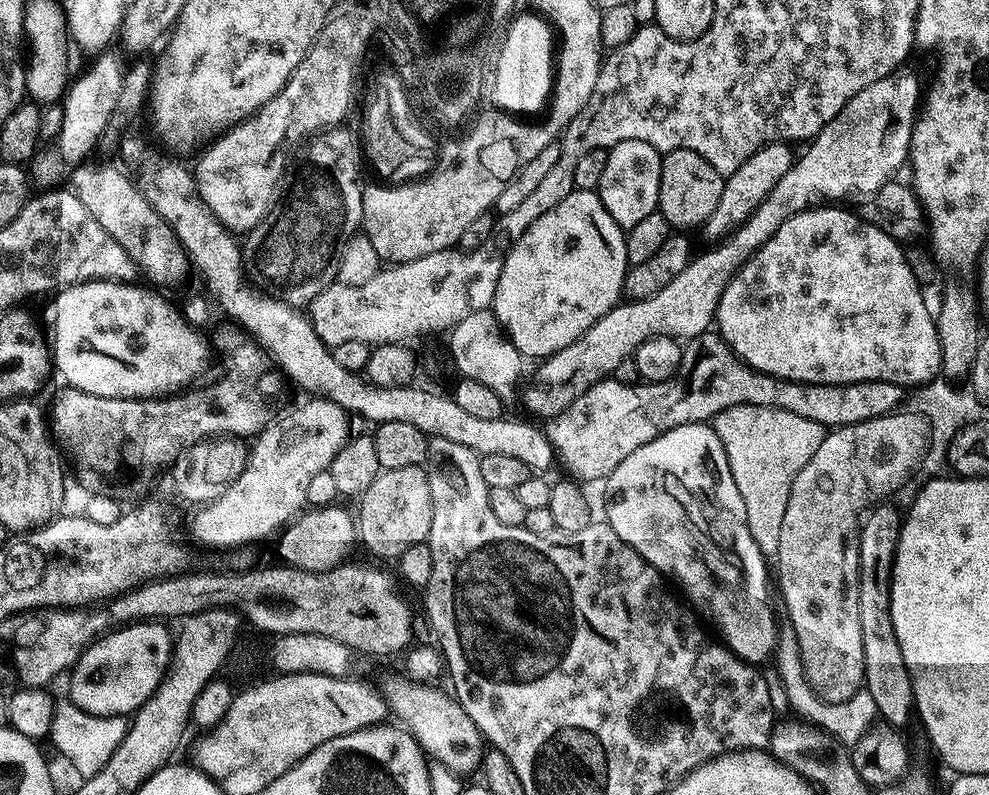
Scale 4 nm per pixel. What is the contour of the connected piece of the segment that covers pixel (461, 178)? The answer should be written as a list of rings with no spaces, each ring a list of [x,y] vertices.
[[[483,120],[480,128],[476,128],[476,136],[468,140],[468,152],[464,152],[464,168],[456,168],[456,172],[448,172],[448,176],[440,176],[440,180],[420,178],[417,184],[400,184],[397,188],[364,188],[362,198],[363,235],[368,236],[377,251],[379,259],[389,265],[406,263],[409,260],[422,259],[436,251],[459,245],[474,218],[483,211],[491,209],[496,199],[504,192],[504,187],[511,180],[517,179],[525,162],[533,160],[538,150],[553,139],[548,128],[532,128],[523,124],[520,128],[512,128],[506,120]]]

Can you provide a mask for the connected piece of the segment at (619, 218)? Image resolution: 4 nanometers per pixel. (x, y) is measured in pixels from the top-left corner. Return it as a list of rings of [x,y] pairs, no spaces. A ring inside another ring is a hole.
[[[623,140],[608,149],[606,170],[602,170],[598,195],[610,218],[621,228],[633,228],[642,218],[660,207],[660,175],[662,153],[650,142]]]

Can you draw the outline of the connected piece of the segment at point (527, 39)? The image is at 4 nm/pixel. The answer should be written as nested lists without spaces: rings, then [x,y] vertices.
[[[519,13],[508,27],[503,43],[504,56],[508,58],[508,72],[498,72],[496,91],[491,91],[490,100],[500,104],[510,114],[530,114],[547,105],[554,77],[554,32],[541,16]]]

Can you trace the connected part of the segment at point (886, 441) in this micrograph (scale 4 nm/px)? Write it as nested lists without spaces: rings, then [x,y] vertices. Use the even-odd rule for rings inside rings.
[[[893,410],[887,416],[870,418],[866,422],[857,424],[842,424],[833,427],[827,433],[818,446],[814,458],[802,466],[798,478],[794,478],[792,489],[790,490],[790,502],[786,502],[786,514],[782,517],[782,532],[778,534],[778,554],[774,557],[776,572],[780,575],[780,592],[784,595],[784,608],[788,611],[790,630],[796,636],[796,646],[800,651],[800,662],[804,667],[804,676],[808,680],[808,685],[815,690],[816,695],[828,704],[840,704],[844,700],[861,691],[864,684],[864,655],[862,654],[862,625],[858,622],[858,550],[860,549],[860,530],[862,527],[862,517],[873,506],[881,503],[891,494],[899,493],[900,487],[906,483],[916,471],[921,467],[925,452],[928,451],[928,441],[930,439],[930,429],[928,421],[919,411],[900,412]]]

